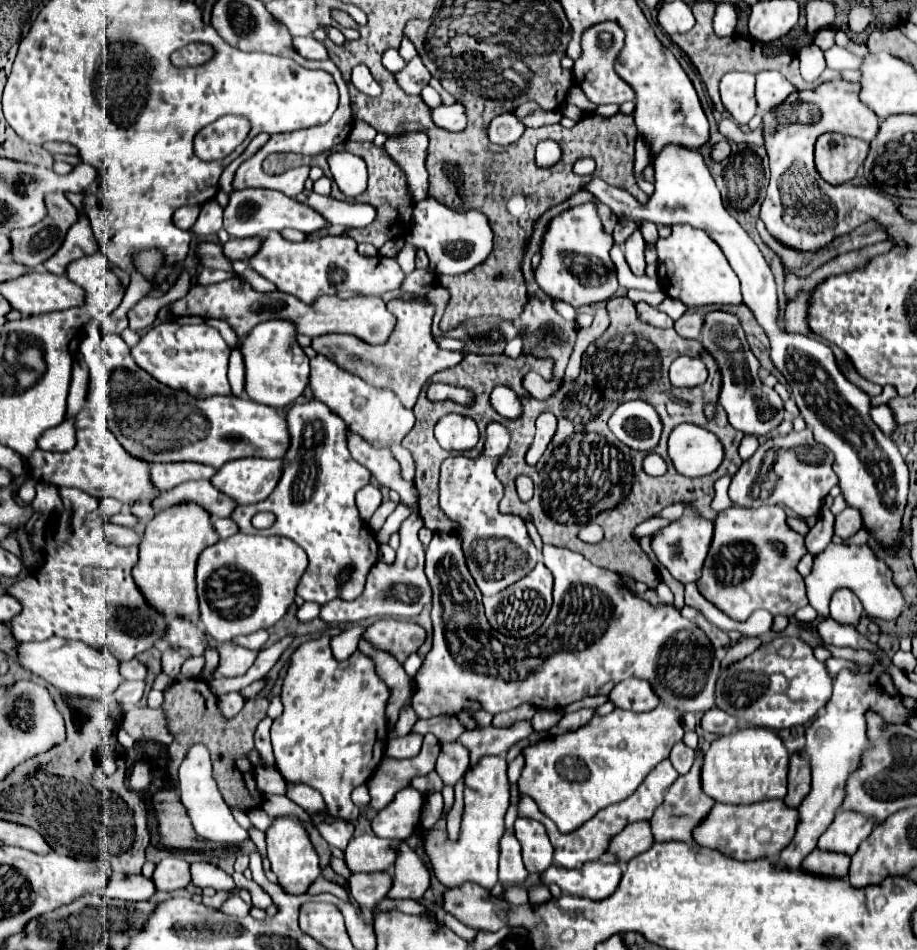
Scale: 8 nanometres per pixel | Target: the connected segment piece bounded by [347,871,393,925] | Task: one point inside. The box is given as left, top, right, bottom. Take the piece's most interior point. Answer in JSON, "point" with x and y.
{"point":[367,889]}

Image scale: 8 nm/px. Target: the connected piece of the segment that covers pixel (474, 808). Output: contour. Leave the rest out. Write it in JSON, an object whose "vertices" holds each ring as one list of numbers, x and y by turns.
{"vertices":[[483,757,475,769,465,775,465,809,461,817,461,829,457,843,449,841,447,829,423,829,407,839,411,849,423,841,423,851,429,857,435,877,445,885,453,887,463,881,473,881,485,889,497,883,497,859,499,859,499,839,503,835,503,817,511,805,507,763,503,757]]}

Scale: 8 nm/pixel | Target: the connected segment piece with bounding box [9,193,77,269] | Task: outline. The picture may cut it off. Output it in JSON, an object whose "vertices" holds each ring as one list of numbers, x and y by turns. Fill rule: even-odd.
{"vertices":[[49,193,45,195,45,207,47,207,47,217,41,223,35,223,33,227,23,227,23,229,13,229,9,233,11,239,11,259,15,263,21,263,29,269,39,267,43,261,47,261,63,243,67,229,77,221,77,209,69,203,69,199,63,193]]}

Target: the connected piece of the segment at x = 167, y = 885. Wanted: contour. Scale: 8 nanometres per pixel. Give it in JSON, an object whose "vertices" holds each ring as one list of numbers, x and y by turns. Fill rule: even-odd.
{"vertices":[[167,857,157,863,153,871,153,883,157,891,179,891,185,889,191,881,189,863,177,857]]}

